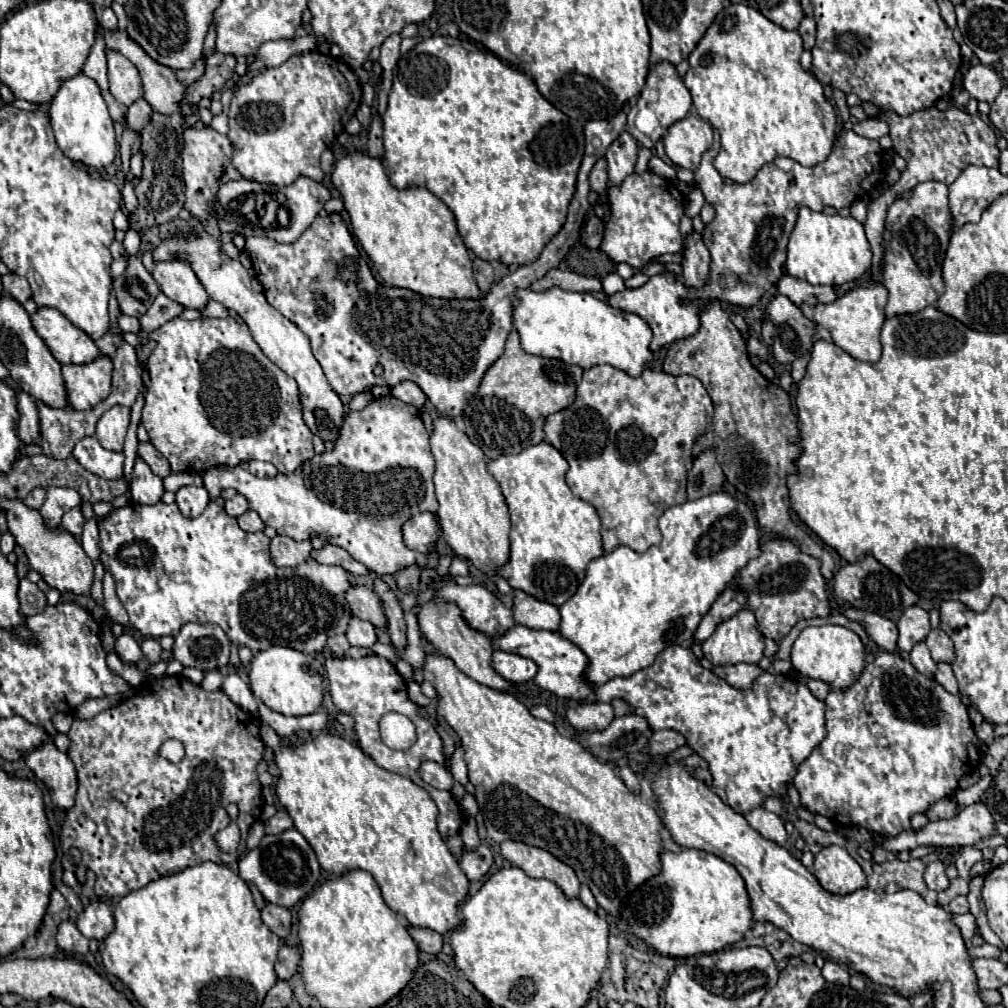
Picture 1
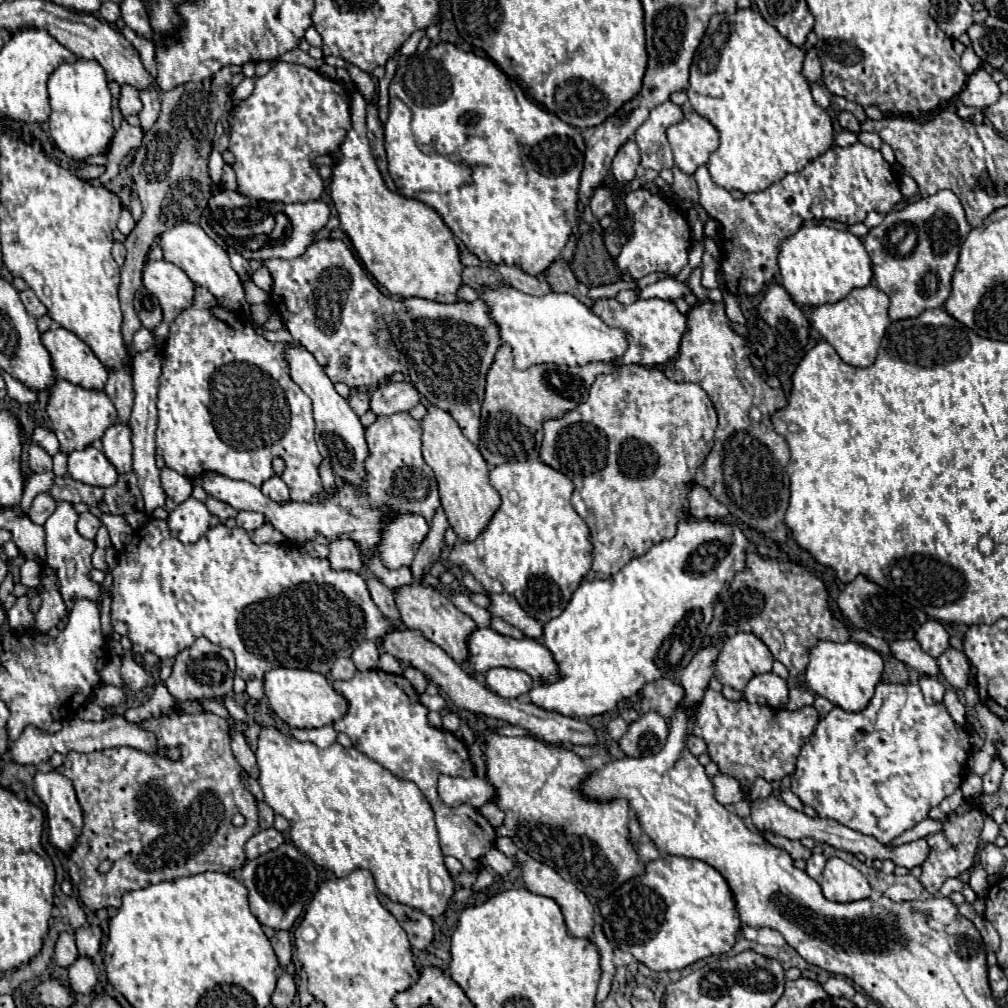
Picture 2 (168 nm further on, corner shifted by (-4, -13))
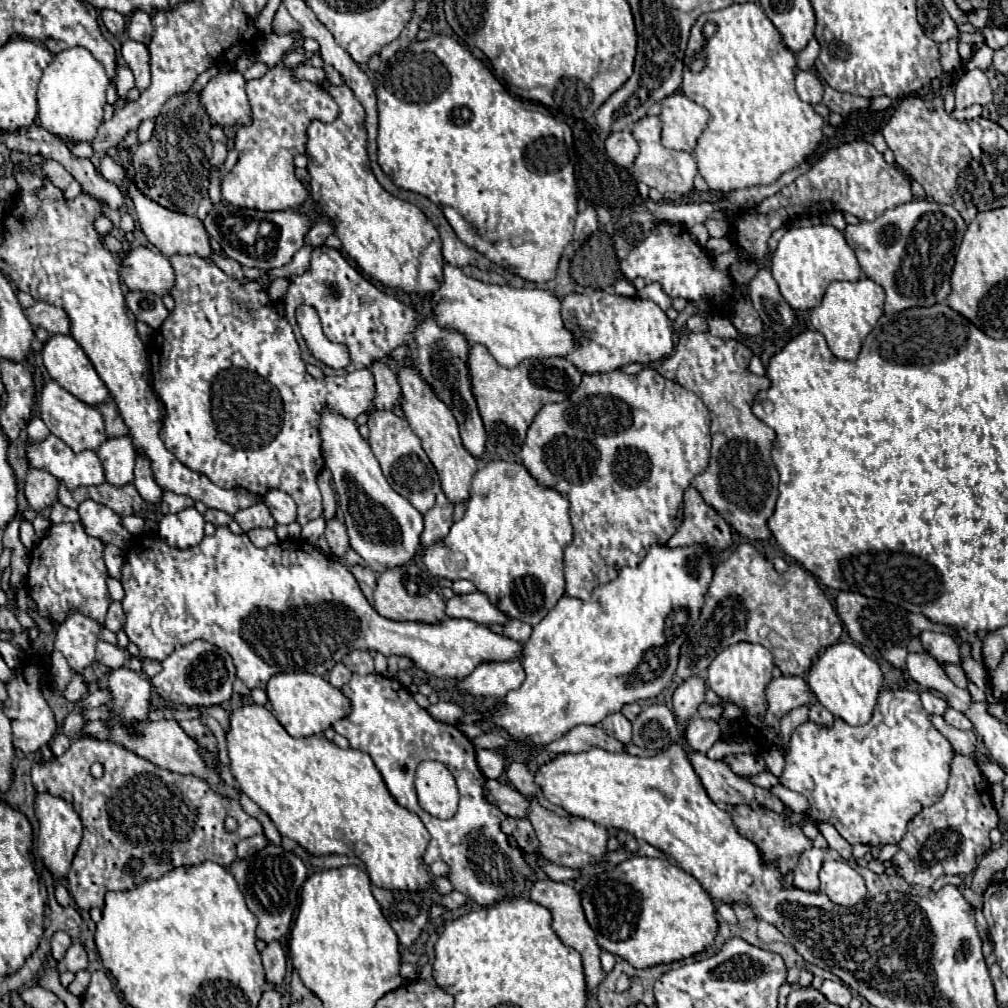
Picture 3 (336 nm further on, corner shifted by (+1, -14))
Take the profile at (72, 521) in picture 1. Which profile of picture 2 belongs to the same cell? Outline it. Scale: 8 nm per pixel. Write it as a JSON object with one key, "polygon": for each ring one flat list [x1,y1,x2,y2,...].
{"polygon":[[80,514,80,518,78,518,78,524,76,524,76,528,78,528,78,532,84,536,84,538,88,538,88,540,94,540,94,536,96,536,96,530,98,530,98,526,100,526,102,522,96,518,96,516,92,516,92,514]]}

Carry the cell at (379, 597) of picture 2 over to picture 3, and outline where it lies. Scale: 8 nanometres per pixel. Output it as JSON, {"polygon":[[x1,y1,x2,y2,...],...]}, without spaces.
{"polygon":[[353,565,351,573,357,579,357,583,359,583,363,595,367,597,367,601,371,601,371,595,373,595,375,583,377,583,377,575,369,567,361,567,361,565]]}

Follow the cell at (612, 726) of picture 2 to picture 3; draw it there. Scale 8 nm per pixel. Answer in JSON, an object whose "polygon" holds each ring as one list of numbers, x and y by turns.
{"polygon":[[621,713,609,715,607,719,603,719,601,725,607,731,607,735,611,735,611,737,623,741,623,743,631,741,631,721,625,719]]}

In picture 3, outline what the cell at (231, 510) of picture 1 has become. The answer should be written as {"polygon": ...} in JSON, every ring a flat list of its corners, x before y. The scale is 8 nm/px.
{"polygon":[[263,501,247,507,247,509,241,509,233,515,233,519,241,525,243,531,251,531,251,529,257,529,257,527,269,527,273,529,275,527,275,519,271,517,267,505]]}

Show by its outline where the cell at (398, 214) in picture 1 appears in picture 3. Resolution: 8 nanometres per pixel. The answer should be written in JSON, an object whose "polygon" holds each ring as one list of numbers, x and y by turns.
{"polygon":[[327,79,317,85,339,105,339,115,333,123,311,121,307,127,305,157,309,159,307,173,313,199,331,219,335,235,363,273,409,295,435,291,445,263,435,225,417,205,393,197,375,179,367,155,365,109,353,91,345,83,331,85]]}

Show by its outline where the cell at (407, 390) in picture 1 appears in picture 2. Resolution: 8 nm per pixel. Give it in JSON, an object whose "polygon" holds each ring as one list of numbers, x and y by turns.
{"polygon":[[408,382,384,384,372,392,370,410,376,416,390,416,396,412,410,412,420,402,418,390]]}

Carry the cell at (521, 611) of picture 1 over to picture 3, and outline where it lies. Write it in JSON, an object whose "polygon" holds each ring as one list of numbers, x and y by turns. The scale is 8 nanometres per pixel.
{"polygon":[[469,593,469,595,455,595,447,601,445,607,447,617,453,619,469,619,479,625,493,625,505,623,507,615,503,615,483,593]]}

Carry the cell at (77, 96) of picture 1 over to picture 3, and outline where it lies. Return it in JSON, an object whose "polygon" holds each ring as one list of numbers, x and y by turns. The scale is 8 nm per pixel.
{"polygon":[[71,47,57,53,39,83,37,103,41,127,53,135,67,135,67,139,75,139,75,143,91,139,103,121,107,83,105,67,85,47]]}

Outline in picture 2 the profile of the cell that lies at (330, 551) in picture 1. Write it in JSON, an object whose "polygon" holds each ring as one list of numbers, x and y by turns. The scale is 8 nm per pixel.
{"polygon":[[332,542,328,562,332,570,350,570,356,574,360,574,364,568,360,554,356,554,356,546,352,546,352,542]]}

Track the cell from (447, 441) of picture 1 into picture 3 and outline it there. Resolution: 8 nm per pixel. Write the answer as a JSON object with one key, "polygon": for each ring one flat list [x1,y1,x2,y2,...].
{"polygon":[[401,365,397,371,397,381,401,385,401,409,405,413,405,419,409,421,411,431,421,439,421,445,425,453,429,455,431,463,435,465,443,493,453,503,469,499,469,487,471,479,477,471,477,459,463,447,459,437,457,421,451,413,451,409,435,395,435,391,419,377,419,371,413,365]]}

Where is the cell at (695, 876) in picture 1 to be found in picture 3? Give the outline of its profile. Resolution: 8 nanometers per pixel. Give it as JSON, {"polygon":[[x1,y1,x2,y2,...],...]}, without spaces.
{"polygon":[[641,855,625,859,623,863,599,873,597,877,589,879,587,885,583,885,581,905,587,923,595,931,597,945,613,955,623,957,639,969,691,957,709,947,717,935,717,911,713,899,693,875,669,859,653,859]]}

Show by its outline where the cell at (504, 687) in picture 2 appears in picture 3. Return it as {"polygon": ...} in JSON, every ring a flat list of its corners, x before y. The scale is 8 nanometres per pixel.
{"polygon":[[519,659,511,661,487,661,475,667,471,675,461,679,455,689,471,697,501,699,513,689,519,689,525,679]]}

